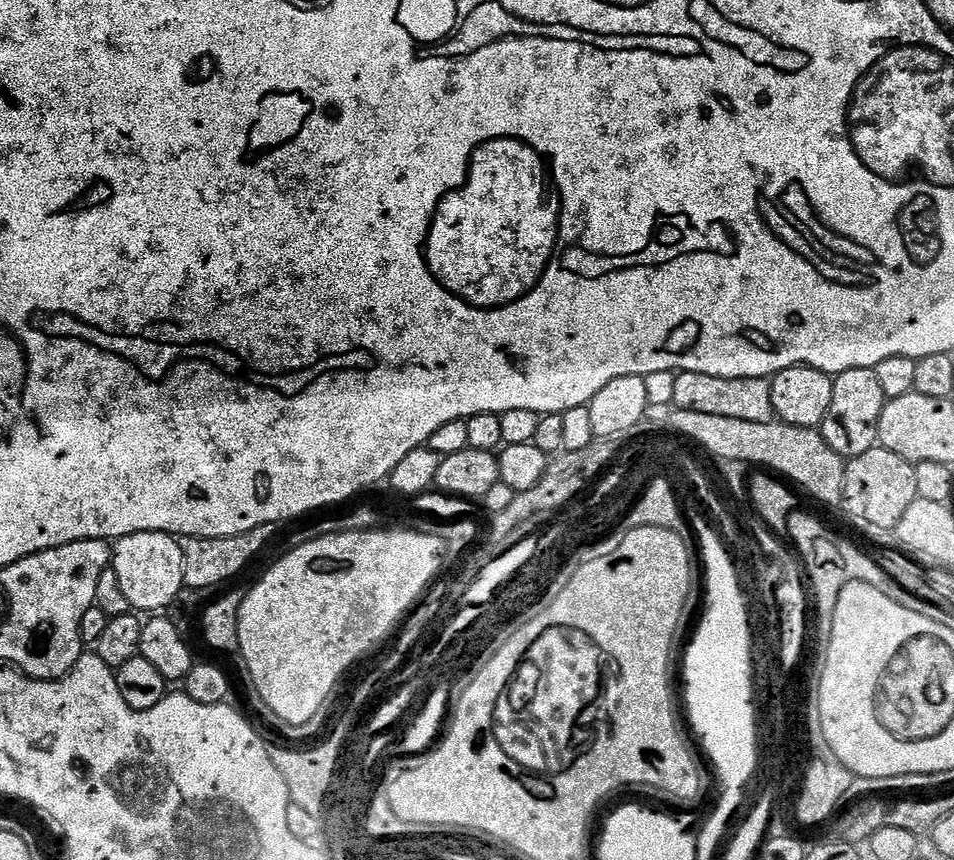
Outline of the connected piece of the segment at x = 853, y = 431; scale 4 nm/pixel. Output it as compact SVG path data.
M799 364L776 373L771 382L770 395L774 398L779 423L818 429L830 450L845 458L861 456L866 450L877 447L880 438L878 422L882 418L886 397L875 368L838 372L833 379L827 372Z

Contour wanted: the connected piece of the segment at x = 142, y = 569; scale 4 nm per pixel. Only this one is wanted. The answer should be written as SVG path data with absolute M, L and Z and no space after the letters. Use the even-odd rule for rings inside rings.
M139 532L123 536L115 541L112 548L110 567L118 574L118 583L122 586L122 594L126 594L129 605L144 614L156 614L168 610L185 591L182 578L182 550L180 541L175 536L167 536L164 532Z

